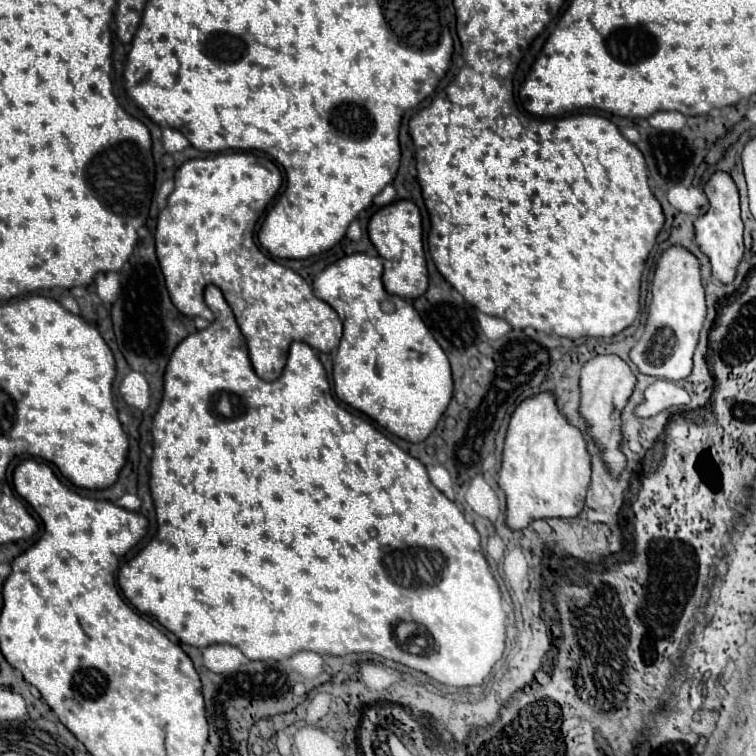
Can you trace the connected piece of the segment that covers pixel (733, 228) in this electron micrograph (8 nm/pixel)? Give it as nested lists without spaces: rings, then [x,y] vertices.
[[[718,171],[710,177],[710,181],[704,187],[704,193],[710,201],[710,209],[706,215],[698,217],[694,221],[694,241],[700,247],[700,251],[710,259],[712,277],[724,285],[734,281],[736,267],[744,255],[744,243],[742,243],[742,219],[740,219],[740,201],[738,201],[738,189],[730,175]]]

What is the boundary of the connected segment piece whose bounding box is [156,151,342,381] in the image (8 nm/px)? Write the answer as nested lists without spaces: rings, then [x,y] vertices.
[[[234,151],[190,159],[178,169],[174,181],[176,187],[168,197],[168,207],[158,215],[156,255],[176,309],[188,317],[204,317],[206,321],[212,321],[212,313],[204,303],[204,287],[216,285],[232,307],[246,337],[254,371],[264,381],[276,381],[280,377],[286,365],[288,347],[294,339],[302,339],[318,351],[332,351],[342,337],[342,321],[334,309],[322,299],[316,299],[312,287],[298,273],[266,257],[254,239],[254,227],[260,215],[283,184],[280,169],[270,159],[264,163],[251,152]]]

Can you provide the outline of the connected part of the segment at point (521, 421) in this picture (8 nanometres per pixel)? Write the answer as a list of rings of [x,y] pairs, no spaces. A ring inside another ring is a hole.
[[[552,393],[524,399],[512,413],[498,485],[506,495],[506,525],[512,531],[522,531],[536,519],[572,519],[582,511],[590,487],[590,455],[582,433],[566,423]]]

